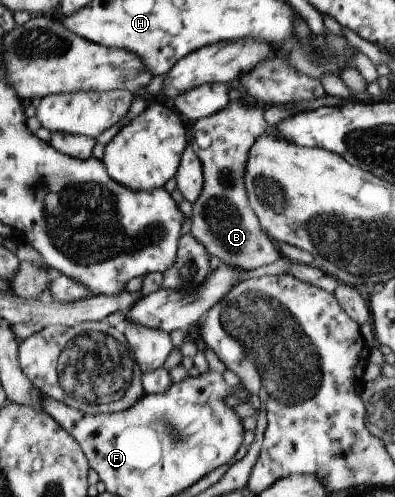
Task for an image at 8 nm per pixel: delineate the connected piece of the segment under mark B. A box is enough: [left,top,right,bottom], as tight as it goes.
[189,99,282,271]

